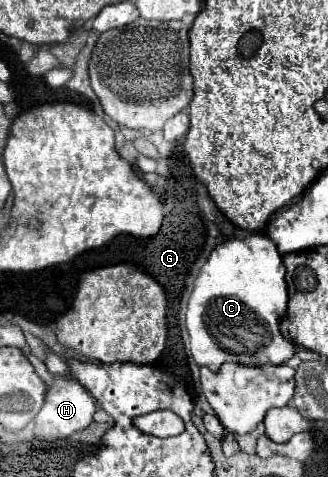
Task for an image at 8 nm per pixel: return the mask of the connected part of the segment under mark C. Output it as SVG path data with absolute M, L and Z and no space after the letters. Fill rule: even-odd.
M264 234L234 238L212 250L196 278L186 312L190 350L198 366L208 366L210 370L220 370L224 362L278 366L294 356L294 342L286 340L278 328L280 318L286 316L288 302L284 274L282 256Z

